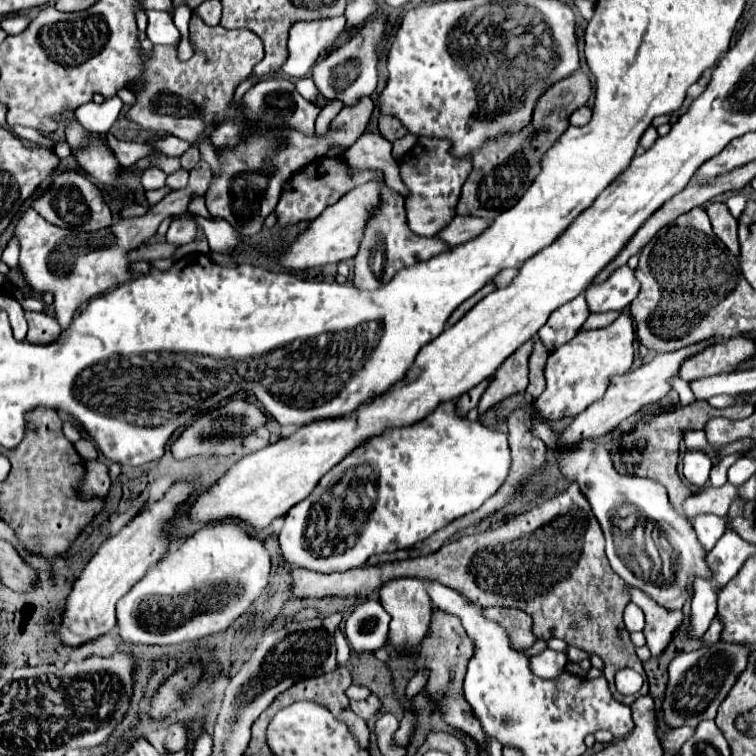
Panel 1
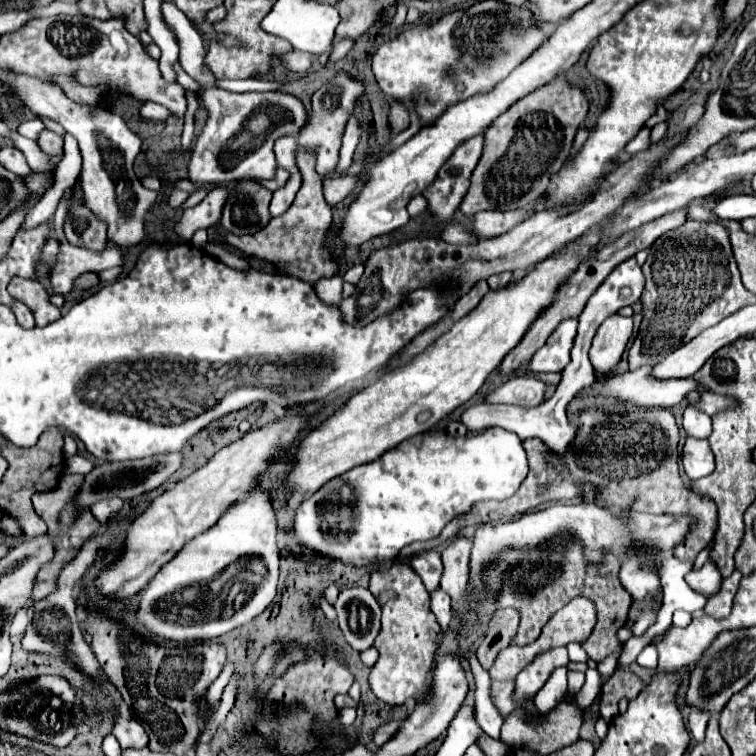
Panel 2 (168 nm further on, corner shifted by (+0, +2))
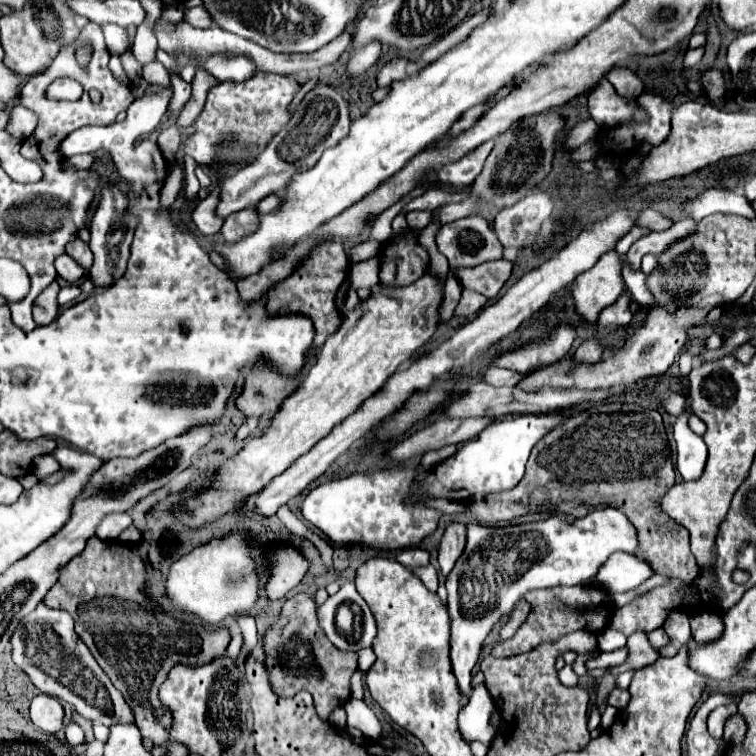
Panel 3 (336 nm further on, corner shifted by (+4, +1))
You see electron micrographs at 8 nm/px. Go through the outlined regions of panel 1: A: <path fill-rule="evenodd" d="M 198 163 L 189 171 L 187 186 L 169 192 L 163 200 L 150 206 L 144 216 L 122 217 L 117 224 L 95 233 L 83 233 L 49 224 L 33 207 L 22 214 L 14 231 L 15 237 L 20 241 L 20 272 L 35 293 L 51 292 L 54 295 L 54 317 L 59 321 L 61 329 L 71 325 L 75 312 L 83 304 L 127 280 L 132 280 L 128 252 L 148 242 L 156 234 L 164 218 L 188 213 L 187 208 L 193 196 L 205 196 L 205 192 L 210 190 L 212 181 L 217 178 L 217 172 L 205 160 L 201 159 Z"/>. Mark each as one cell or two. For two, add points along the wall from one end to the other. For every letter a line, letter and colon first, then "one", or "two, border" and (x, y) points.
A: one

